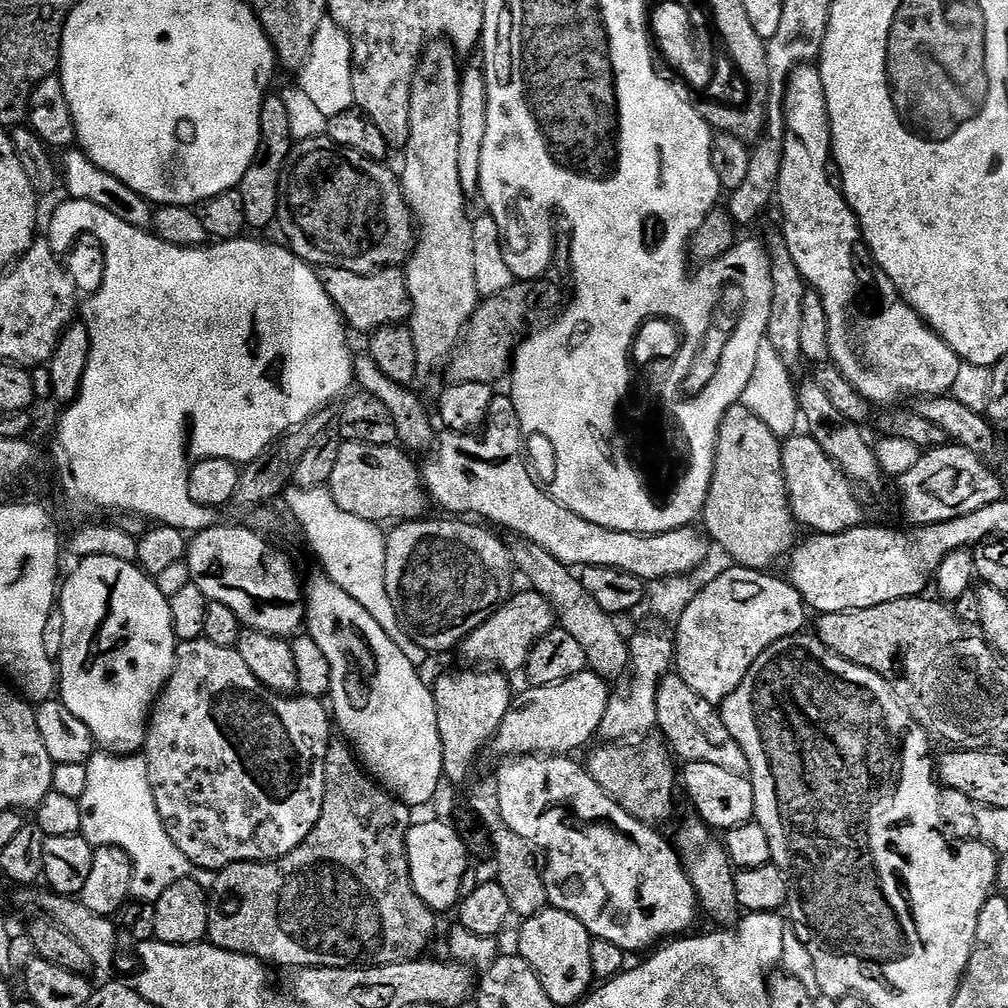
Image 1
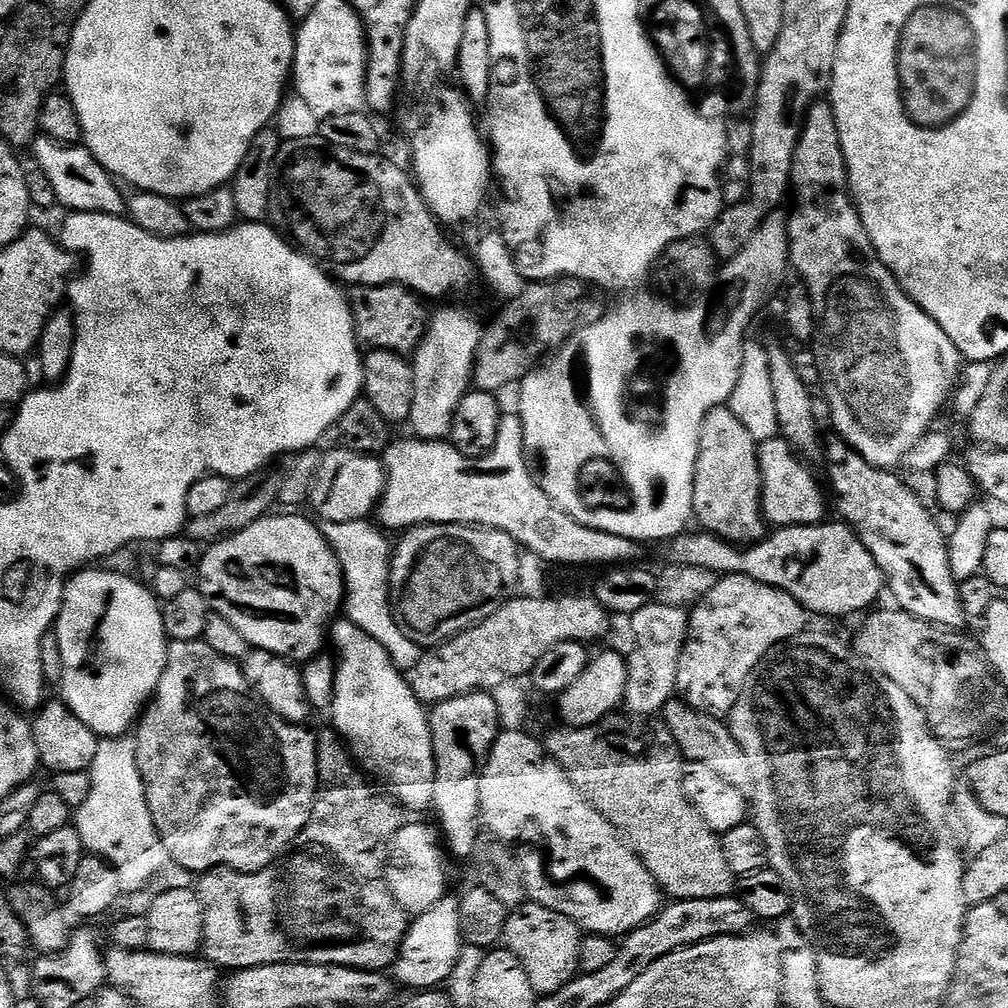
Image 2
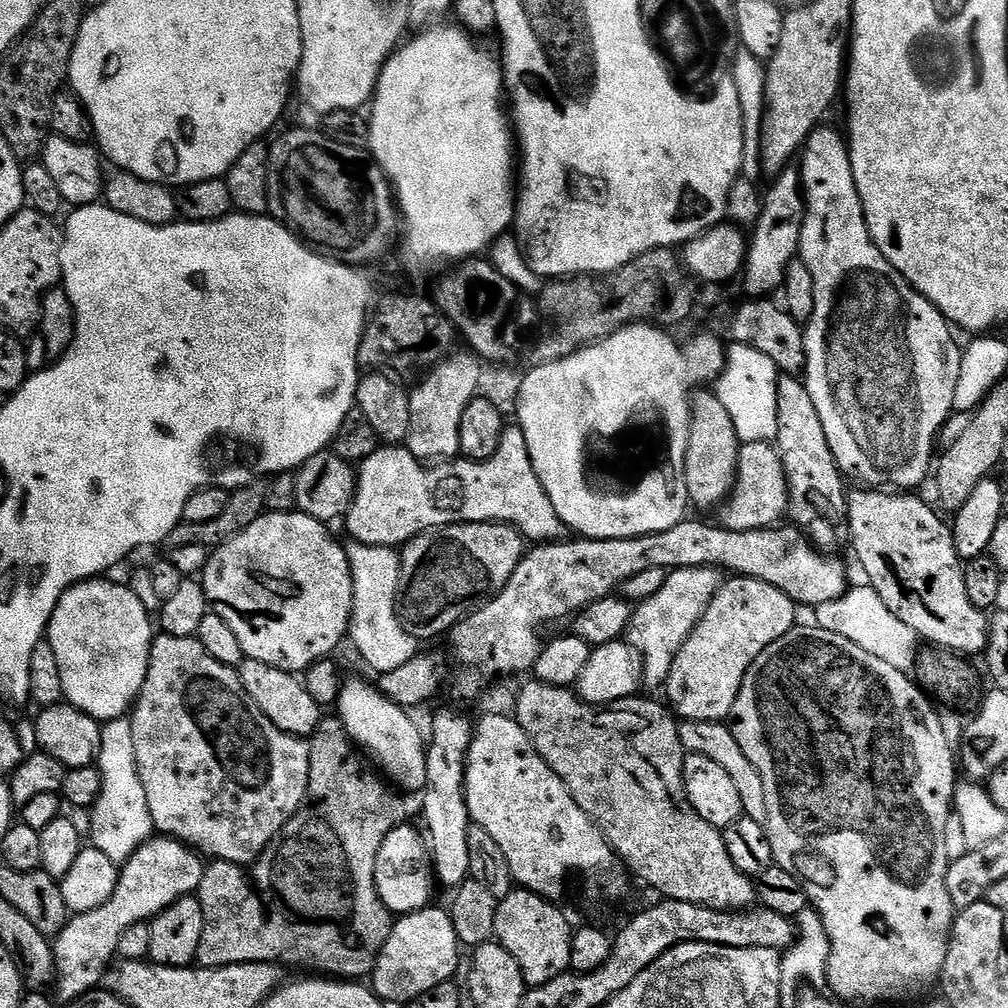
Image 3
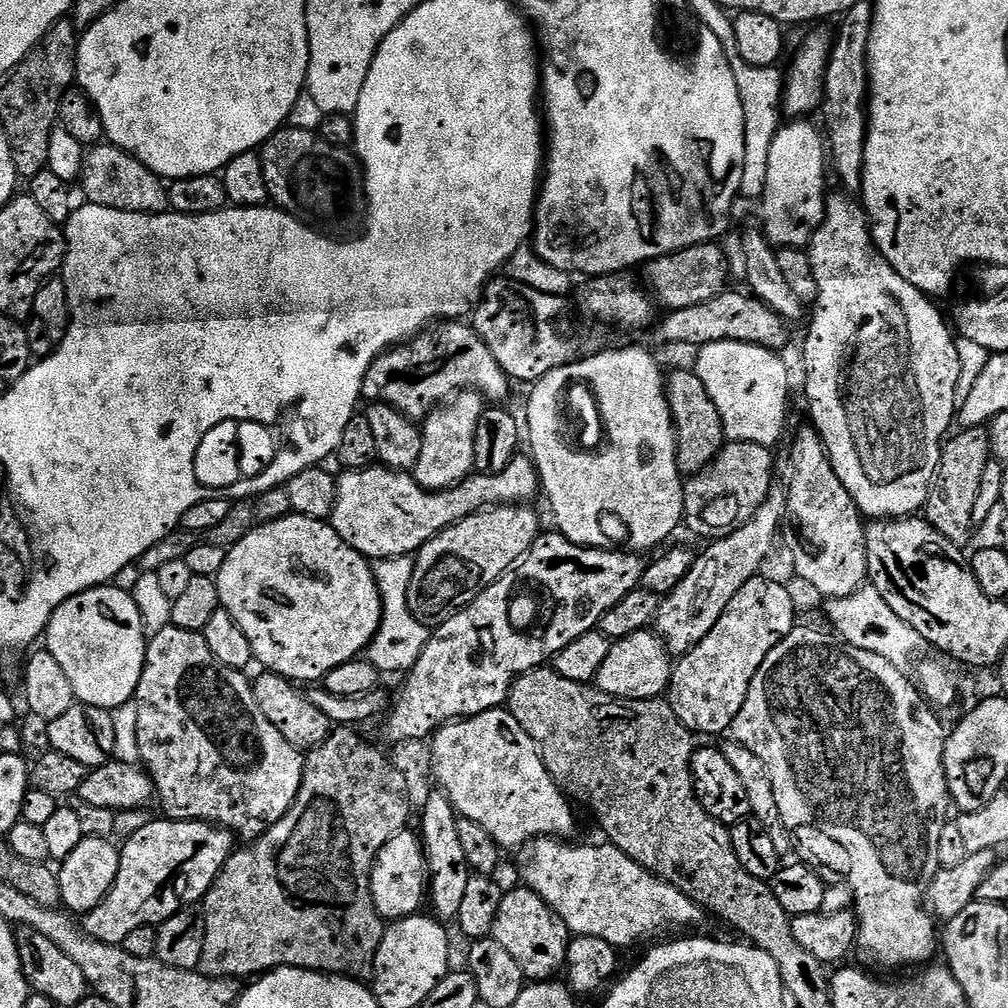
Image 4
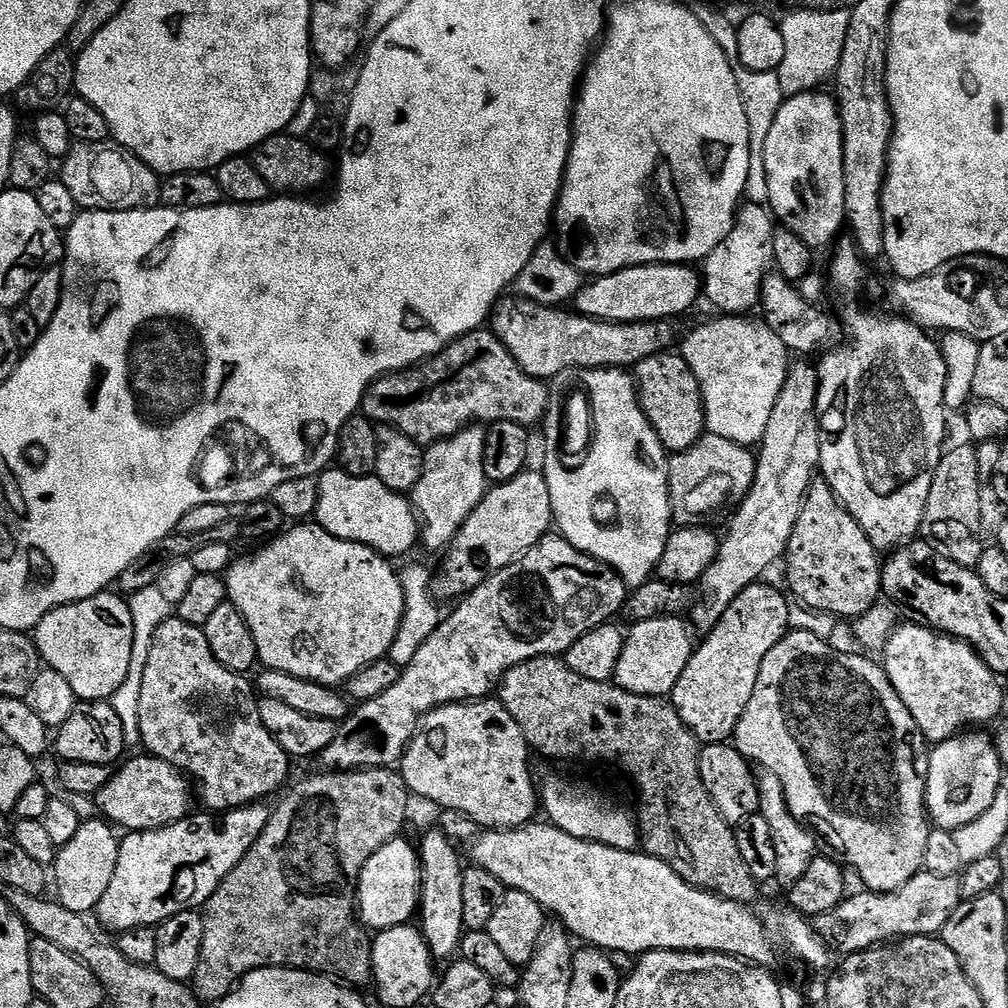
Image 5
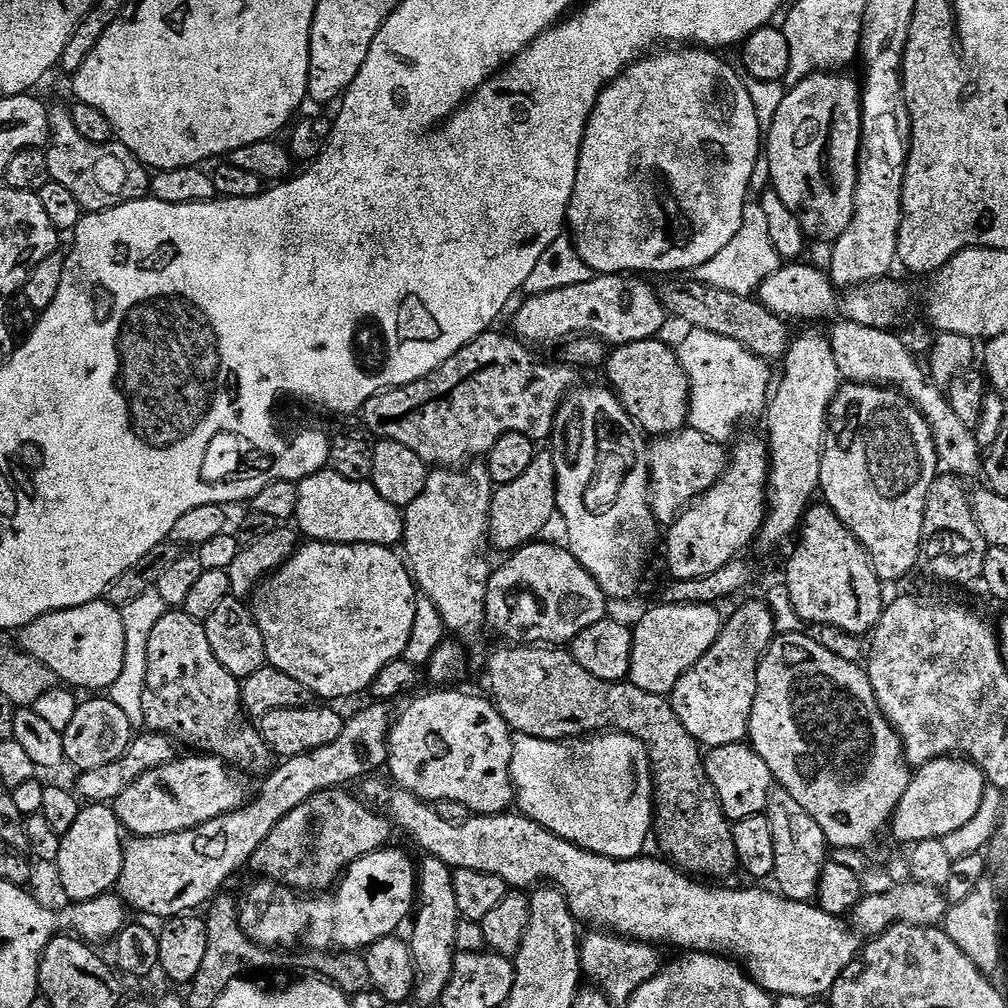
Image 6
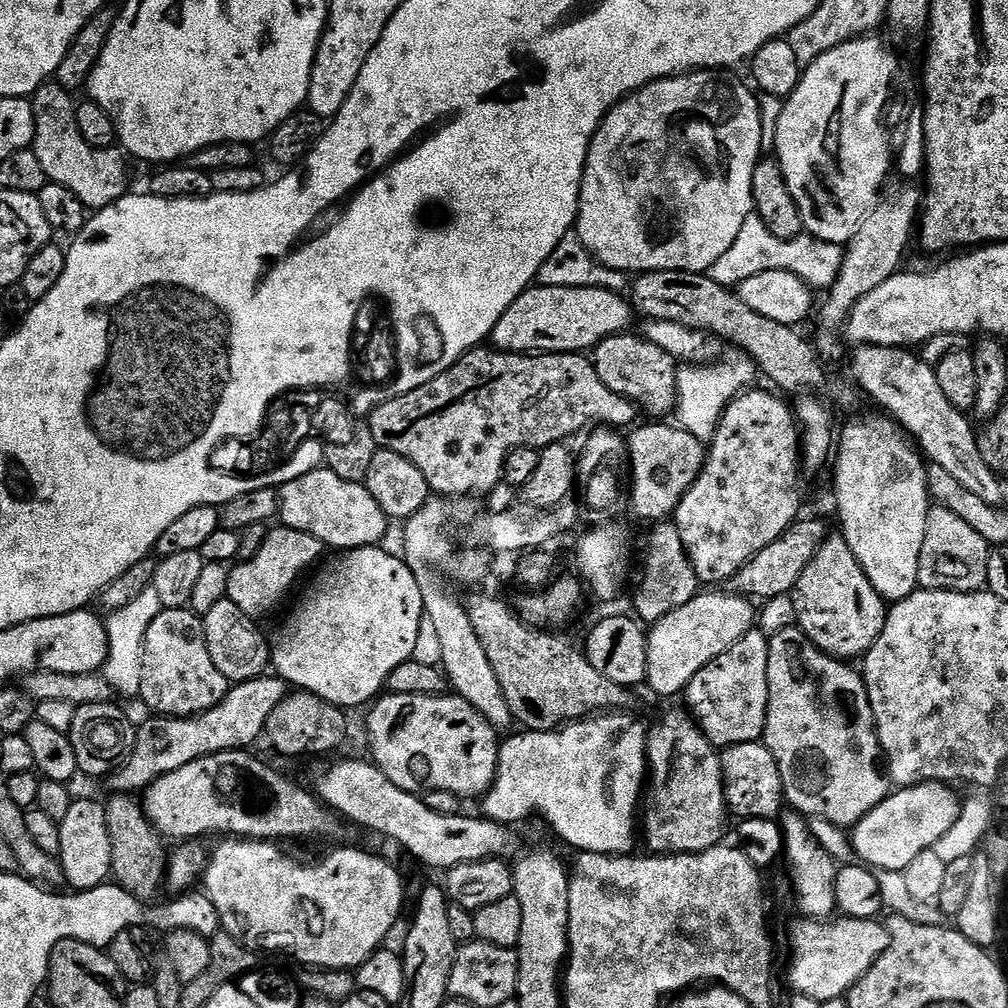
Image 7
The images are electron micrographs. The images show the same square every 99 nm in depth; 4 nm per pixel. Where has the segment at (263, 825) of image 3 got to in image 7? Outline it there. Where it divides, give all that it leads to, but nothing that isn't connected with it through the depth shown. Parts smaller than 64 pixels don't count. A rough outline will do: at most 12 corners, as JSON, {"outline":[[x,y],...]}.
{"outline":[[165,608],[142,650],[139,699],[158,716],[196,716],[230,681],[204,621]]}

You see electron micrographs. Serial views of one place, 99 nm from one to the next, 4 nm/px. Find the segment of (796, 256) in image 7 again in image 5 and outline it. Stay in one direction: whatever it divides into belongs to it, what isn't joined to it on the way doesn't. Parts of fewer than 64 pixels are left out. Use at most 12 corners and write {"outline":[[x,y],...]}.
{"outline":[[741,203],[704,260],[702,296],[720,312],[760,302],[774,217]]}

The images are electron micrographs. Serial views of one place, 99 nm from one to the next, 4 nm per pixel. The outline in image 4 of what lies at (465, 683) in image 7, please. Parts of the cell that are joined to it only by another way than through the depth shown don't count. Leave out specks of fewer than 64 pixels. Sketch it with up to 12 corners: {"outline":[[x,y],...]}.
{"outline":[[465,390],[422,421],[416,481],[442,492],[473,475],[486,401]]}

